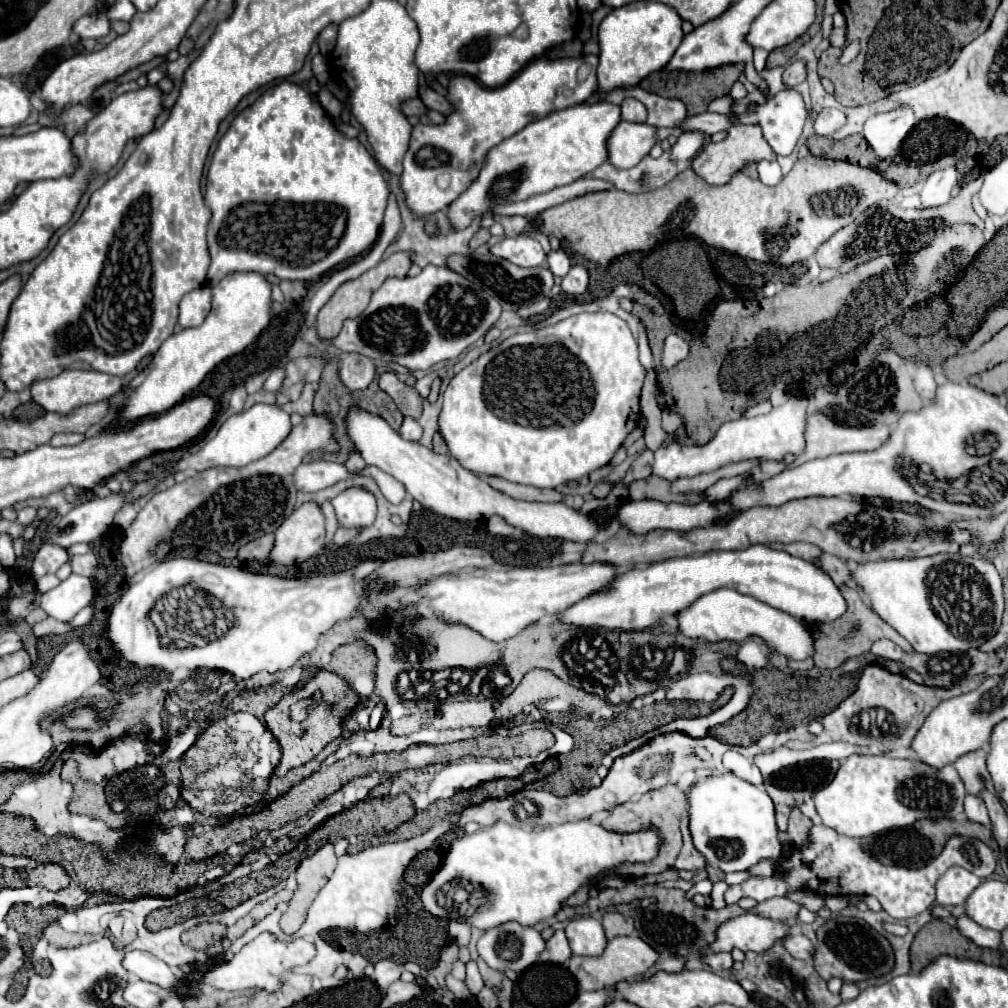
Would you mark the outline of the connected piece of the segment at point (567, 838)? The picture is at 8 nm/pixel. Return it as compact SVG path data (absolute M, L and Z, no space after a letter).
M496 821L490 827L484 827L472 835L458 837L450 843L440 869L422 889L422 903L424 909L430 911L434 917L466 921L472 927L484 931L508 921L518 921L520 925L532 927L556 915L560 903L566 901L576 889L580 889L580 885L584 885L590 877L626 861L652 861L658 853L658 847L660 837L654 829L620 835L606 831L600 825L592 825L588 821L574 821L556 827L546 827L540 831L526 831L506 821Z

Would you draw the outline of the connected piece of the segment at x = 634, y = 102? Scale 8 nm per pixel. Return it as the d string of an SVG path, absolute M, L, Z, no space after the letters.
M626 99L622 103L622 119L632 123L644 123L646 121L646 107L638 99Z

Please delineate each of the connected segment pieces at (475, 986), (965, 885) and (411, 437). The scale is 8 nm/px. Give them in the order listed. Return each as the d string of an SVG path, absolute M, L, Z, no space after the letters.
M466 963L466 987L472 995L478 995L480 989L484 987L484 981L482 981L478 967L474 963Z
M952 867L936 883L936 903L940 905L964 905L970 893L982 883L980 877L972 875L964 867Z
M404 417L402 425L400 425L400 435L408 441L418 441L422 437L422 427L418 425L416 419L412 417Z

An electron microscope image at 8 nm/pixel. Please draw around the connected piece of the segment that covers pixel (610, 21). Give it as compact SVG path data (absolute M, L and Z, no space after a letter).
M636 1L614 9L600 23L598 37L600 37L598 91L608 93L618 87L634 87L646 75L660 71L672 59L684 33L682 33L682 19L672 7L656 1Z

